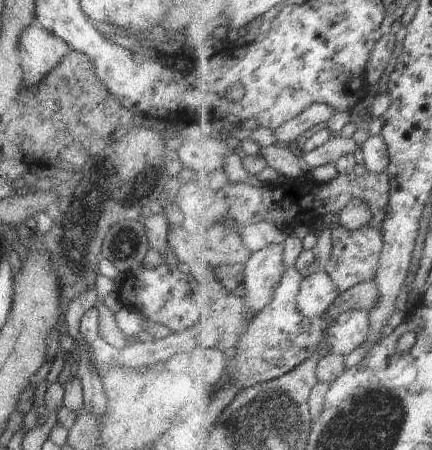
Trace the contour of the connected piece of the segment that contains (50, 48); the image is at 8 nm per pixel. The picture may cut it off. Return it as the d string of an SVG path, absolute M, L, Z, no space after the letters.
M36 23L20 32L16 50L23 73L22 85L26 92L30 92L71 49L64 40Z

